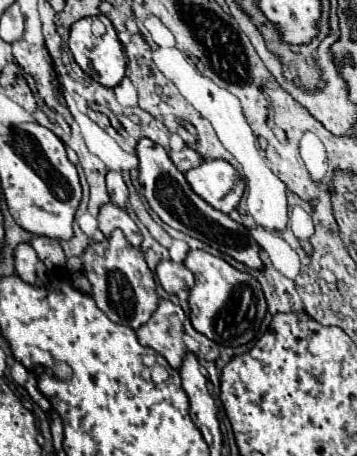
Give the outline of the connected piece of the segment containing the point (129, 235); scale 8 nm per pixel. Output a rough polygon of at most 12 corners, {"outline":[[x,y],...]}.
{"outline":[[103,206],[99,230],[109,238],[117,228],[135,248],[143,236],[123,208]]}

